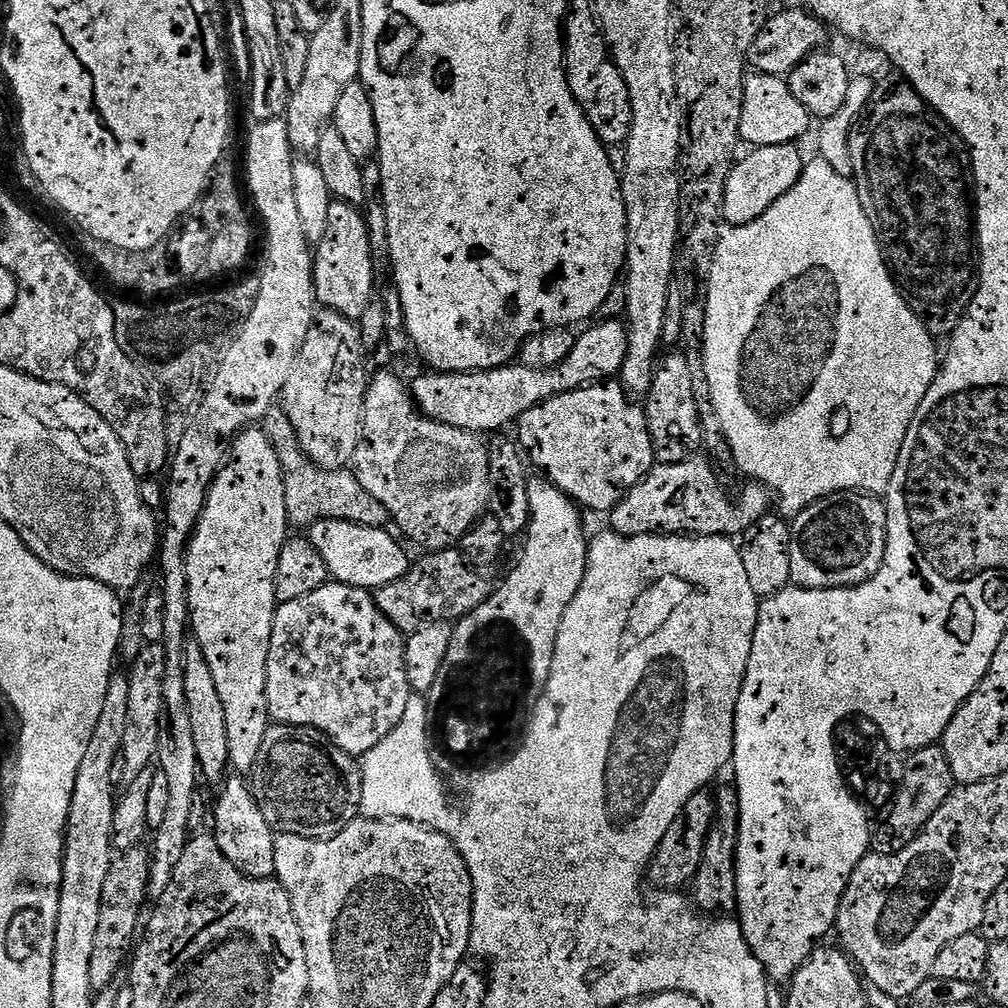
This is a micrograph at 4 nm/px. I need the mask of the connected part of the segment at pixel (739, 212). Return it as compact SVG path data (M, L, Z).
M796 144L766 146L749 151L749 156L741 164L740 161L733 163L722 193L722 216L725 221L729 220L729 225L754 222L799 182L806 160L800 157L798 149Z

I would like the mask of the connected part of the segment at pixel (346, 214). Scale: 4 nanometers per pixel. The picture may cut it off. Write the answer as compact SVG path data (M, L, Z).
M333 202L328 207L328 218L323 225L320 245L314 248L314 267L312 287L317 301L320 300L329 313L347 316L349 320L359 321L360 316L373 303L372 280L374 280L371 244L365 217L355 212L348 202Z

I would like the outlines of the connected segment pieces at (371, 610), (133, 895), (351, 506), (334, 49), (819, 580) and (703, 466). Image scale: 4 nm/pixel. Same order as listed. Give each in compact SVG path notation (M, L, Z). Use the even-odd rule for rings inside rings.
M329 582L310 594L285 599L274 614L268 639L264 694L269 717L277 724L321 732L346 755L363 758L392 733L406 710L410 689L404 670L404 641L386 614L378 610L369 589Z
M143 847L127 849L124 856L114 862L106 874L106 884L102 886L102 902L98 910L98 928L94 930L94 948L90 954L90 982L93 986L108 986L113 983L116 971L125 967L134 944L134 937L142 924L140 907L144 904L144 895L150 889L150 856ZM136 927L137 932L136 932ZM132 935L133 940L132 940ZM125 959L125 960L124 960Z
M286 438L279 441L280 467L284 476L284 501L286 502L286 514L289 525L296 524L301 530L316 524L319 520L341 520L342 522L354 522L371 528L384 528L389 523L390 517L385 506L372 498L359 485L353 473L348 470L332 471L324 470L319 473L320 484L316 484L318 469L300 448L296 438Z
M339 10L333 11L325 20L324 25L311 37L310 44L304 77L300 85L289 95L288 109L284 111L282 117L284 125L288 127L288 138L292 151L296 154L315 153L318 138L322 134L322 130L329 127L334 106L337 105L342 90L346 90L346 86L357 83L360 75L360 45L354 39L354 28L348 25L346 13L339 12Z
M836 492L833 496L824 496L815 500L808 508L795 513L790 524L790 560L789 581L798 588L849 588L852 584L861 584L868 580L880 568L884 560L884 542L888 510L880 504L875 495L862 492Z
M689 458L677 464L657 463L648 473L640 479L629 492L624 493L623 499L617 501L611 508L611 531L617 536L722 536L736 538L747 532L750 526L754 526L763 516L769 515L767 491L756 486L748 486L741 494L740 500L731 500L724 493L716 472L704 460Z

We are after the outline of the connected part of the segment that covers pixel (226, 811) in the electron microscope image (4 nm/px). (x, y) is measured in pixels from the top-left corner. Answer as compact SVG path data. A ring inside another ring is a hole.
M232 780L224 788L224 793L216 800L216 809L212 812L212 832L216 835L214 847L230 861L237 870L244 876L255 880L267 880L275 877L276 867L274 866L274 842L276 836L266 820L262 818L262 812L258 810L256 799L252 797L251 787L240 780Z

